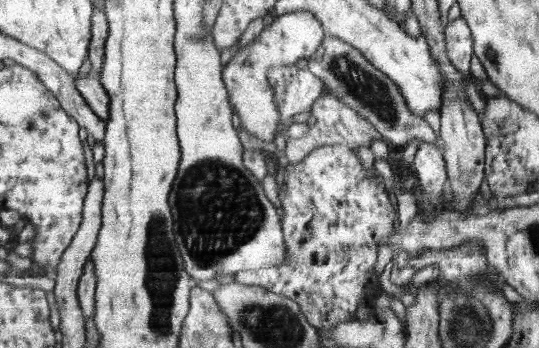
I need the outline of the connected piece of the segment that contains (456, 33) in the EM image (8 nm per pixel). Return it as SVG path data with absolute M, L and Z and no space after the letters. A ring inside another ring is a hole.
M456 18L446 25L447 49L446 55L450 56L452 65L468 78L471 76L471 62L473 55L472 30L468 22Z

